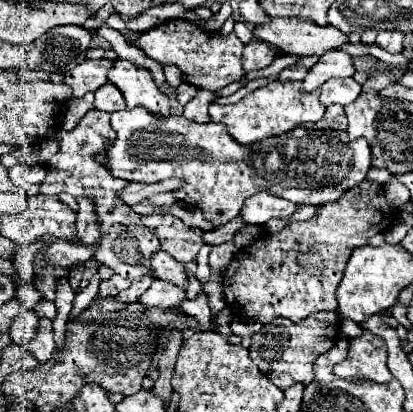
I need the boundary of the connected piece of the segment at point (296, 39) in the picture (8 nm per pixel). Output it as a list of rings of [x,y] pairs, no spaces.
[[[267,17],[263,25],[253,29],[253,35],[269,45],[275,45],[283,55],[323,55],[325,51],[337,49],[347,43],[345,35],[339,33],[335,27],[319,27],[309,19],[301,17],[287,17],[287,19],[273,19]]]

